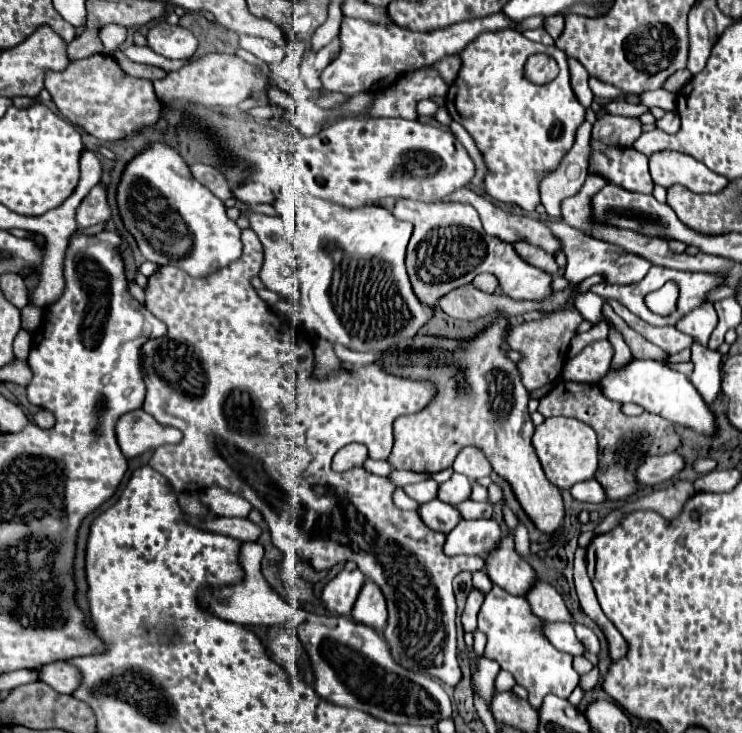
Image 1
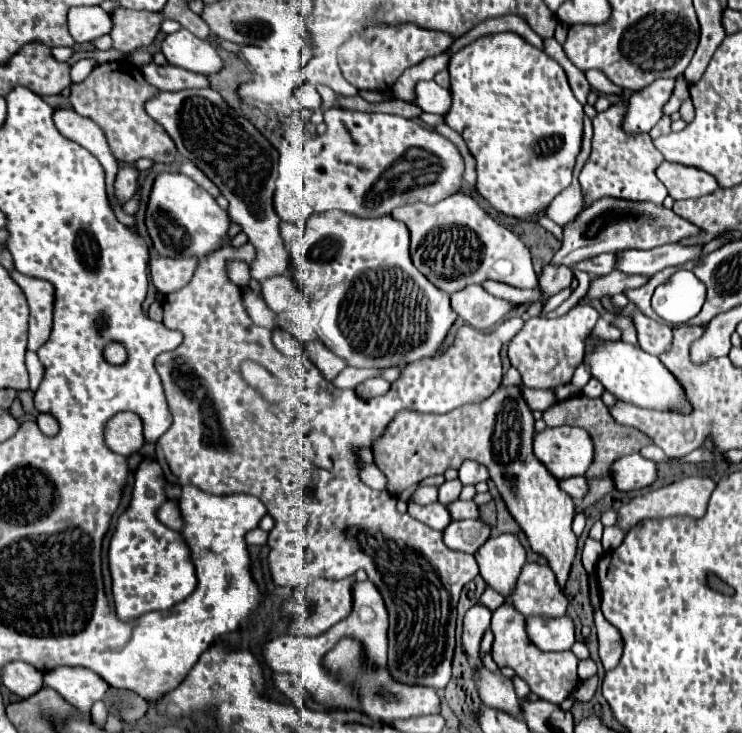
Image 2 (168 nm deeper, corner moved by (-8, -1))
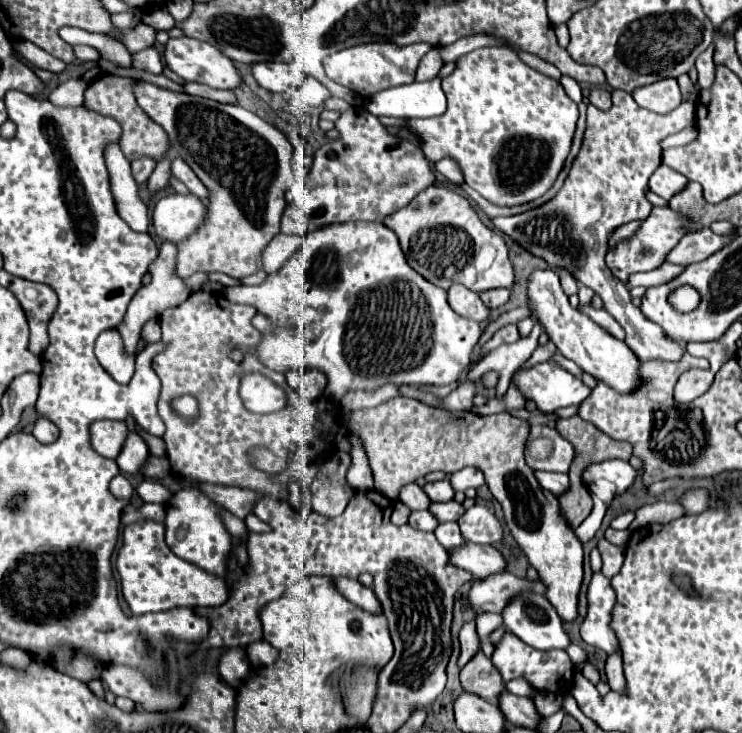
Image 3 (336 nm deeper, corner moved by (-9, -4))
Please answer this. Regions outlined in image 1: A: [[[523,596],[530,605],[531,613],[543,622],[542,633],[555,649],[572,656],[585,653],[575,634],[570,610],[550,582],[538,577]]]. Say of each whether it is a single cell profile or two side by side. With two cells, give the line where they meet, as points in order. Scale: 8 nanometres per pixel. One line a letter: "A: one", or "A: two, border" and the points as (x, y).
A: two, border (543, 622), (566, 620), (573, 623)

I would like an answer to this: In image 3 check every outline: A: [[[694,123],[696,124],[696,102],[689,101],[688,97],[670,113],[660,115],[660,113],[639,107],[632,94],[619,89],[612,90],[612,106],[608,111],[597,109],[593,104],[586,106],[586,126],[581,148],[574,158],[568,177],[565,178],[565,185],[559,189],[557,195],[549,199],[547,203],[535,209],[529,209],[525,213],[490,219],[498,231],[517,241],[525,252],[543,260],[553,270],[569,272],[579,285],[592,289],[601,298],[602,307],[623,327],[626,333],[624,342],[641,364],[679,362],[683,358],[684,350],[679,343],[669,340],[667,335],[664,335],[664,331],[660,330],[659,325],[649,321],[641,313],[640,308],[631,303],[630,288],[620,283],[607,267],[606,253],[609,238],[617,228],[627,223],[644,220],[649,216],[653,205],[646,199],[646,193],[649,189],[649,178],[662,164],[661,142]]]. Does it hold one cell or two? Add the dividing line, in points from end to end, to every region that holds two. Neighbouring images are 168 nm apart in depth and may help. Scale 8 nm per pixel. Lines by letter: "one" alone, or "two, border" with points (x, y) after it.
A: one

